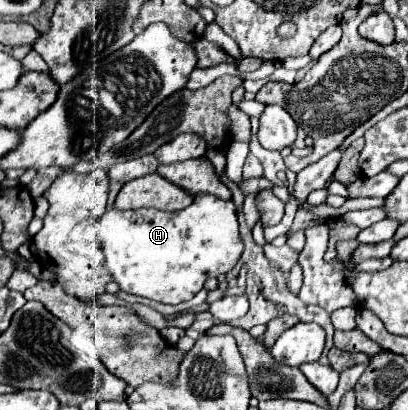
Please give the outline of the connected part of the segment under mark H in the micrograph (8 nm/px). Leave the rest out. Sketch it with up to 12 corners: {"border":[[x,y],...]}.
{"border":[[233,200],[95,222],[123,292],[173,306],[233,270]]}

